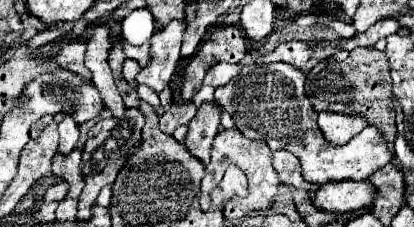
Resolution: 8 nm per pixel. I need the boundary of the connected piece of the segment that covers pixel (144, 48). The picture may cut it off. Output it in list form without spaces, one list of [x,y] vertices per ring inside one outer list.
[[[123,40],[123,50],[125,50],[125,56],[127,58],[131,58],[131,60],[135,60],[141,68],[147,64],[147,62],[151,62],[151,42],[147,40],[147,42],[143,42],[141,46],[133,46],[133,44],[129,44],[129,42],[125,42]]]

